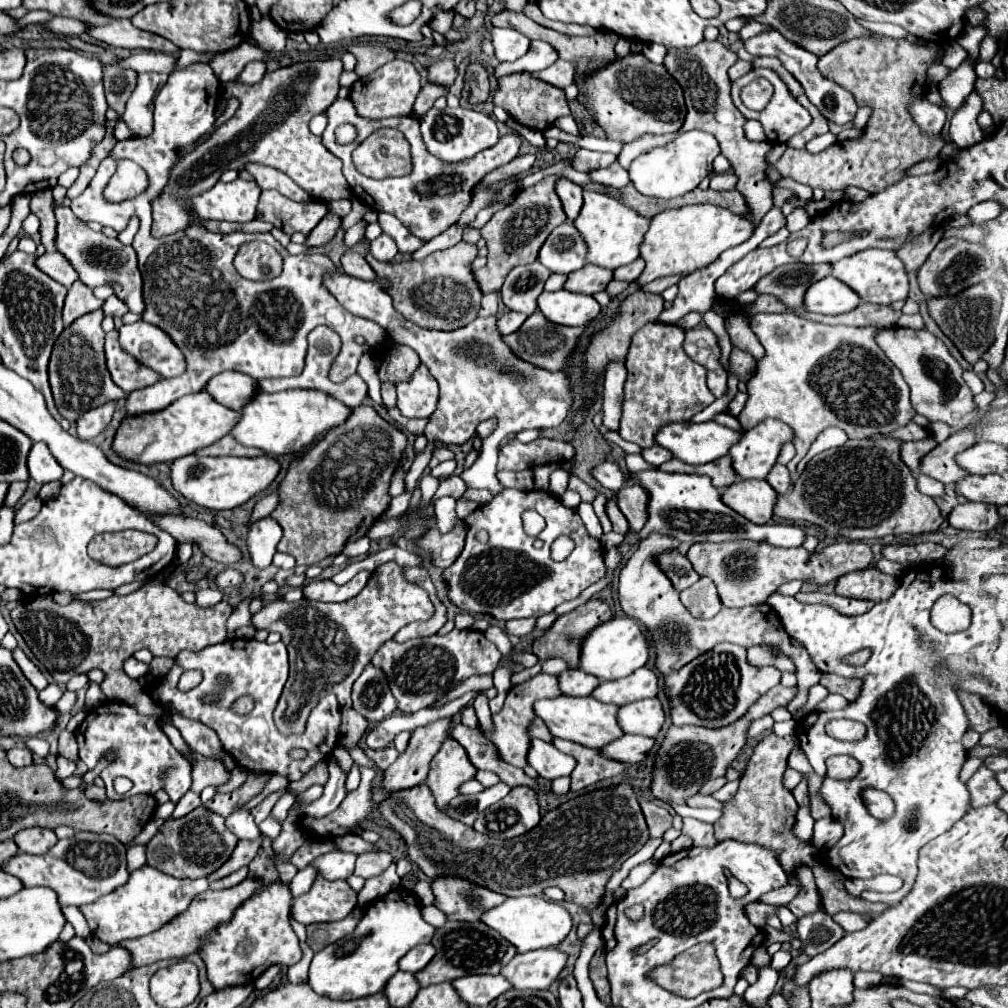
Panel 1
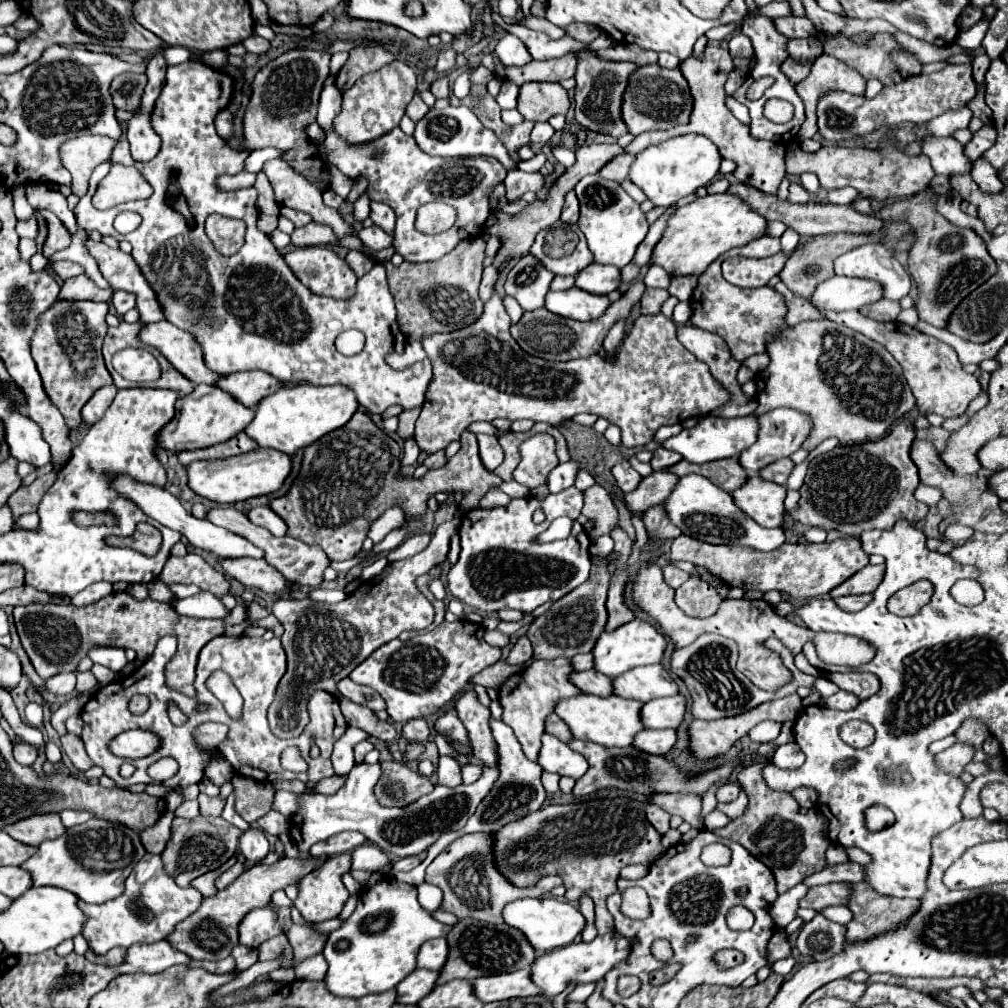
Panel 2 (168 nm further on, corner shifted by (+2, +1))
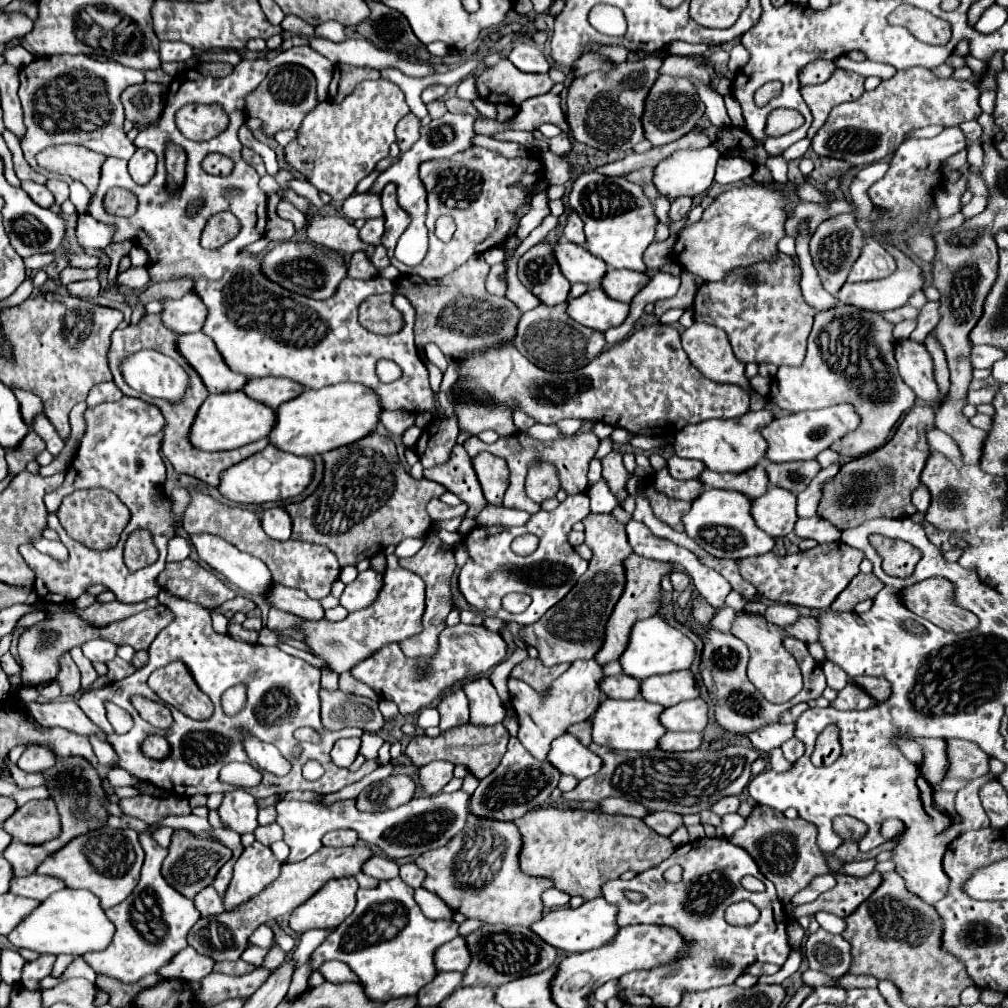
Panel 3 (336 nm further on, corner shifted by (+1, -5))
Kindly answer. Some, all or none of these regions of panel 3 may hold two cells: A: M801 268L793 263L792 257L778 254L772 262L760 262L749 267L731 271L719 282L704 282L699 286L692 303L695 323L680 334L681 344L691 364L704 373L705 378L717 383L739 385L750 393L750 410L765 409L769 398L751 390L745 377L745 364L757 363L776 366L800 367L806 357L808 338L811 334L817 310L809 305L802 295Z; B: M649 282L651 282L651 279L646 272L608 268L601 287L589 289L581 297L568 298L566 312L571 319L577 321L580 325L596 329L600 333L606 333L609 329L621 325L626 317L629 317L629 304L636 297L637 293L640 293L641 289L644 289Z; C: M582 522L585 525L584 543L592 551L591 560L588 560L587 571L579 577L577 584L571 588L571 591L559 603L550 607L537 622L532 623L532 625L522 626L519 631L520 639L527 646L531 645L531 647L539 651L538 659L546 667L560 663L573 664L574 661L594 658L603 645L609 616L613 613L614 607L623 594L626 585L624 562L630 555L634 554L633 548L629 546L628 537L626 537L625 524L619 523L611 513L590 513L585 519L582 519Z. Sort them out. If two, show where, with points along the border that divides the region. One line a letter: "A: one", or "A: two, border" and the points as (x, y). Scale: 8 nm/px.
A: two, border (695, 322), (704, 321), (720, 328), (728, 338), (733, 355), (744, 364)
B: two, border (601, 286), (609, 296), (628, 304)
C: one

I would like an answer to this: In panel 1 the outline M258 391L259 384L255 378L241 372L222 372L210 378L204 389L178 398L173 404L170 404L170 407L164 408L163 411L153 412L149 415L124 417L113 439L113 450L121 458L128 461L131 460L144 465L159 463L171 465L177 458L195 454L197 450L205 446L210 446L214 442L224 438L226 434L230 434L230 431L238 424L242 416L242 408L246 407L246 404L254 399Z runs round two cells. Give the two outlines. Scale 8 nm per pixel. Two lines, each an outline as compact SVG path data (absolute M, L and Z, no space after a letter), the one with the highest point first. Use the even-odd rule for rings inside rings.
M225 371L210 378L204 391L231 410L242 411L259 391L259 384L255 378L241 372Z
M202 389L198 392L193 392L193 394L178 398L173 404L170 404L170 407L164 408L163 411L153 412L149 415L124 417L113 439L113 450L121 458L127 459L128 461L131 460L144 465L159 463L171 465L177 458L195 454L197 450L205 446L210 446L214 442L224 438L226 434L230 434L230 431L238 424L241 416L241 411L231 410L230 408L226 408L226 406L222 406L222 404L216 402L210 396L209 392Z

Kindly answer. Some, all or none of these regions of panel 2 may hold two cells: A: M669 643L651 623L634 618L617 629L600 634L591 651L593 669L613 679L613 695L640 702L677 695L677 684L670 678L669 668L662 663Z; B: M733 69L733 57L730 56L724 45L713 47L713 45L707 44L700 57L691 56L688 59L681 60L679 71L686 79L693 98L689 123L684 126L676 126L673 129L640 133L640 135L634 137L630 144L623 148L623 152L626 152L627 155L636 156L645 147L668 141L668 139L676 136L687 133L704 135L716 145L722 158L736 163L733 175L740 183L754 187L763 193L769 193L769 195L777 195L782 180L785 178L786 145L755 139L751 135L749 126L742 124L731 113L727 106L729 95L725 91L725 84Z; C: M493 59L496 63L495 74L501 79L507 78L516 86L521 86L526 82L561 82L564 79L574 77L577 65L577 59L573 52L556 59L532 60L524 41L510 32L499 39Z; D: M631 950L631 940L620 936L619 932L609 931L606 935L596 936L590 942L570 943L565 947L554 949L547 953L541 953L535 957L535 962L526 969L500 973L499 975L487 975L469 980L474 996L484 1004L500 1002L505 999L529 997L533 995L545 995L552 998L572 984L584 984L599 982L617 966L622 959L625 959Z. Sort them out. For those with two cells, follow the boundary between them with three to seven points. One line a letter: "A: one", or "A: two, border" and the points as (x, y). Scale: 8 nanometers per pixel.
A: two, border (661, 663), (634, 666), (619, 674), (613, 680)
B: one
C: two, border (494, 56), (505, 67), (525, 64), (532, 60)
D: two, border (529, 968), (530, 979), (542, 993)

